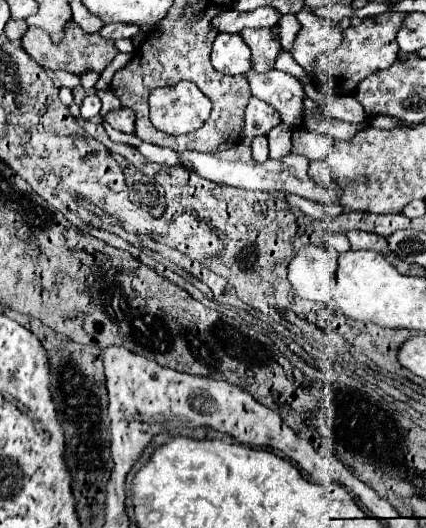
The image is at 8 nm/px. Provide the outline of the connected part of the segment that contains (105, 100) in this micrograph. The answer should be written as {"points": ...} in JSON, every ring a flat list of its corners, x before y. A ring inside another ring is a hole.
{"points":[[99,90,97,91,97,95,99,96,102,102,102,108,100,111,100,115,103,118,102,125,111,139,111,133,109,133,109,127,111,126,109,126,109,124,105,121,105,115,111,111,119,109,121,107,121,103,111,90]]}

